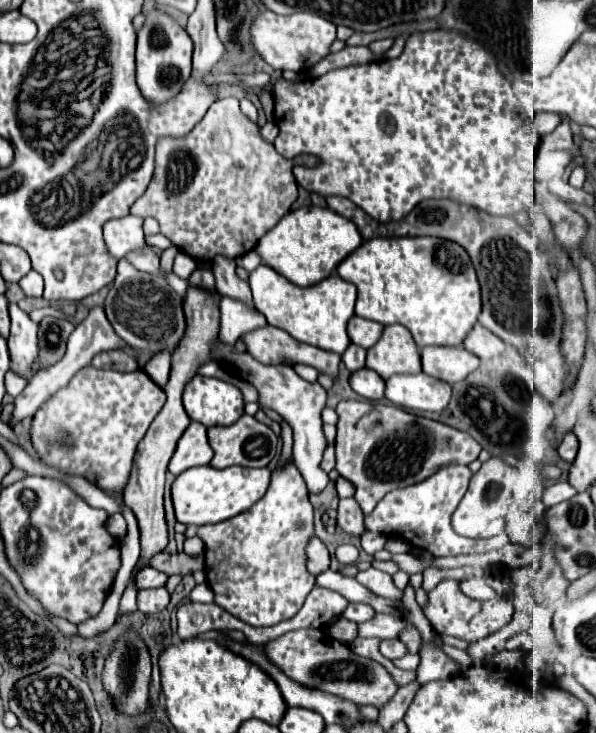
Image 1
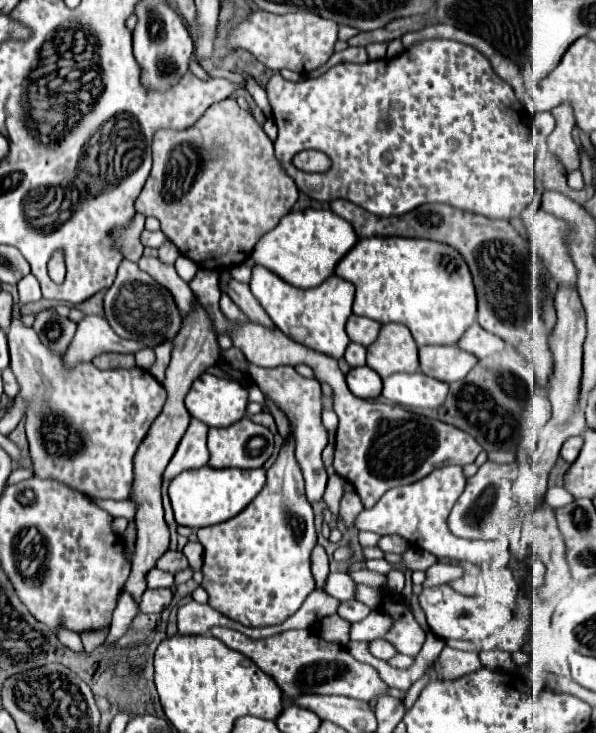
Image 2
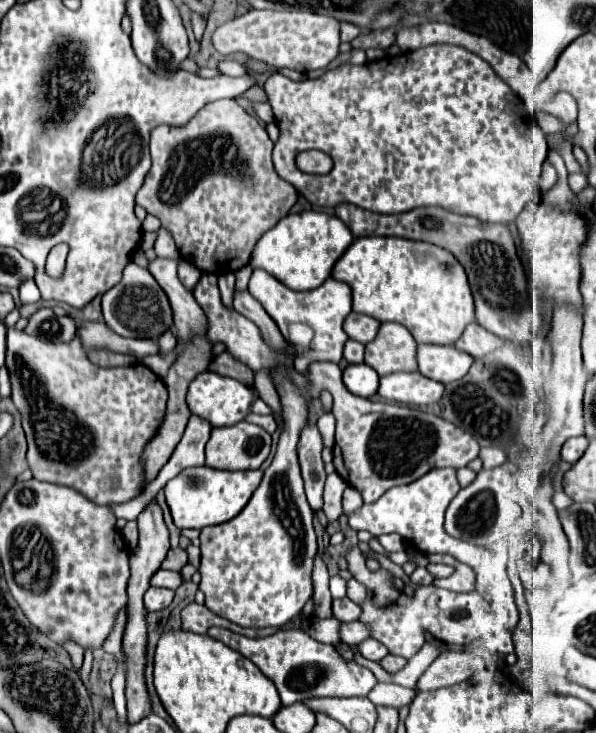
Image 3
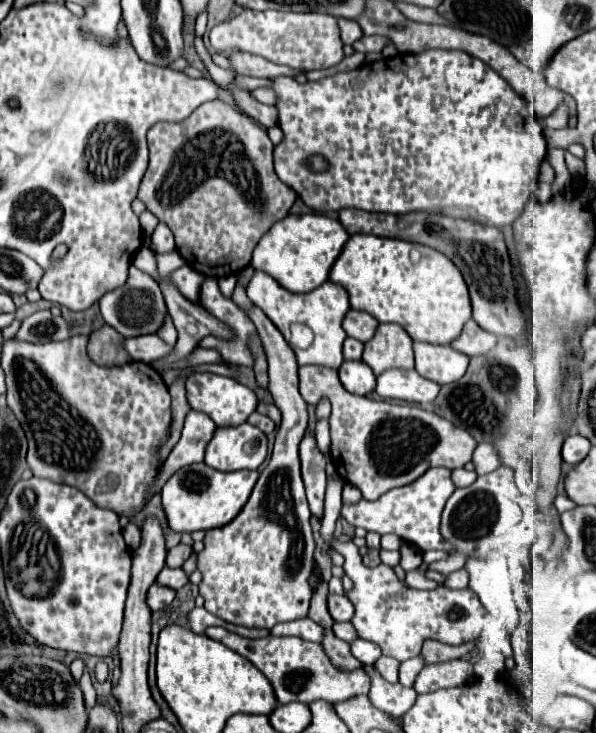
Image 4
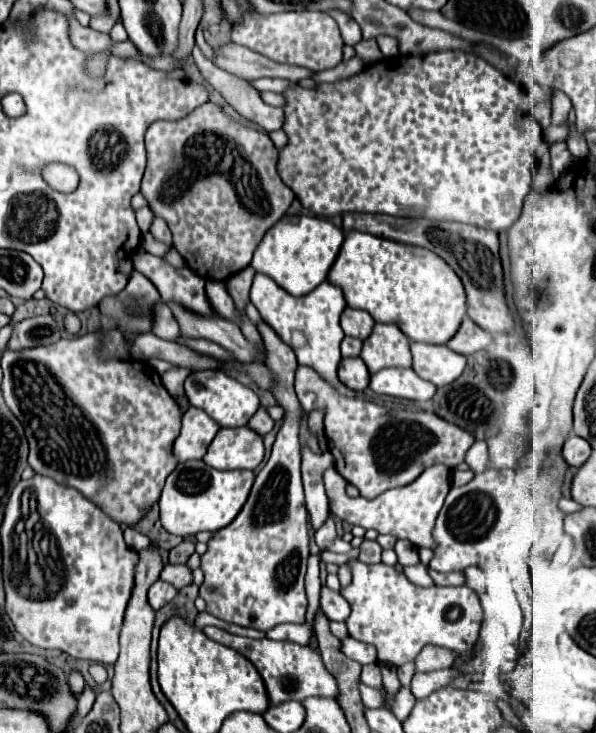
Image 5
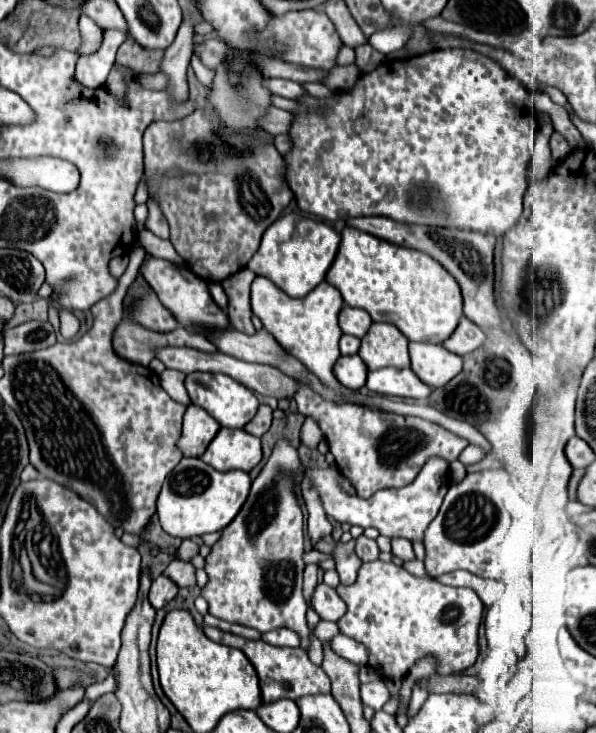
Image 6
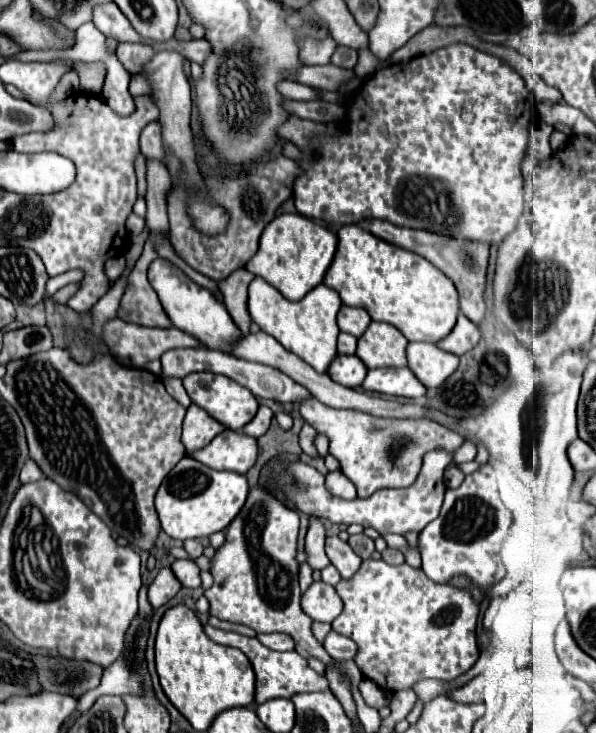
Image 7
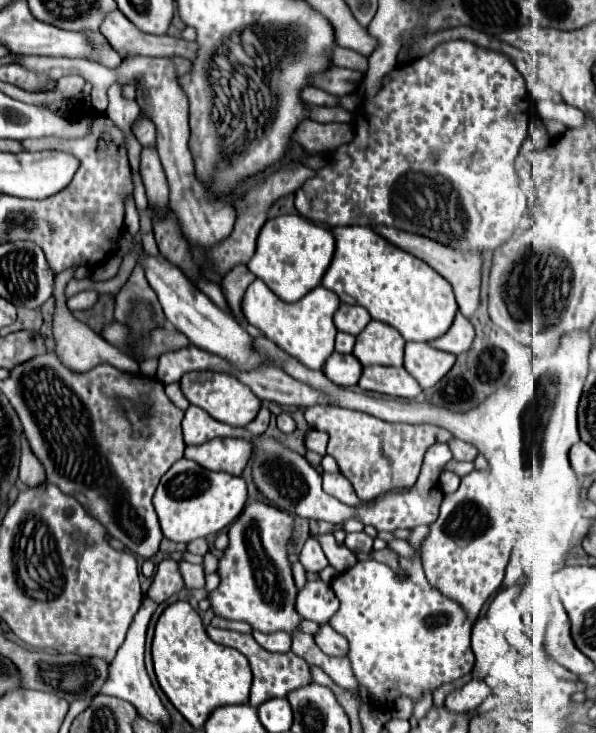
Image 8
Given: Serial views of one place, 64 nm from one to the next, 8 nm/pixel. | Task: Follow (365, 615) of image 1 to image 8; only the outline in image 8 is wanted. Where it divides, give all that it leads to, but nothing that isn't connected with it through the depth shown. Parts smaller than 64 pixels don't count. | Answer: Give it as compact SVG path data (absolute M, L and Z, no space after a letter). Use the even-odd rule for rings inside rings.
M306 582L302 590L298 590L296 596L296 612L304 620L312 620L318 624L324 624L332 618L332 614L338 610L338 598L334 596L332 588L322 582Z

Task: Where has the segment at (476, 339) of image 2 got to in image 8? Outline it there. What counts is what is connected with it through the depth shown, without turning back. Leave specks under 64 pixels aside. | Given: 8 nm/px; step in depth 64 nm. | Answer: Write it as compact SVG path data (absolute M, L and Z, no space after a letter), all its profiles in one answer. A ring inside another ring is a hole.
M458 312L452 326L450 326L450 330L444 336L432 340L430 346L458 356L458 354L466 352L472 346L472 340L474 340L474 326L470 324L470 320L466 316L462 316Z

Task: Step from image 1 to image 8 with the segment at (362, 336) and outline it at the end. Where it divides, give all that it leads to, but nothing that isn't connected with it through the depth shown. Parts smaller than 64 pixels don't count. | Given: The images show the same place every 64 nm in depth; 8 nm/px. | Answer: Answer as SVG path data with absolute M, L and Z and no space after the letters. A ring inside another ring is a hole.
M340 304L340 308L334 314L334 324L340 332L348 332L352 336L360 334L360 330L366 328L366 324L370 322L370 314L366 308L362 306L348 306L348 304Z

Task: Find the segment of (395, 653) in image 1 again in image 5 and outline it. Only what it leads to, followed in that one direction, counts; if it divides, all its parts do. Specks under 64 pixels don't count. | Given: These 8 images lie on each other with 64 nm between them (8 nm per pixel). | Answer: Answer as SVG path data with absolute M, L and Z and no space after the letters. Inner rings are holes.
M350 636L342 638L340 642L342 642L340 648L342 648L342 652L348 658L352 658L352 660L356 660L360 664L372 664L372 662L376 662L376 648L364 644L364 642L358 642L358 640L350 638Z

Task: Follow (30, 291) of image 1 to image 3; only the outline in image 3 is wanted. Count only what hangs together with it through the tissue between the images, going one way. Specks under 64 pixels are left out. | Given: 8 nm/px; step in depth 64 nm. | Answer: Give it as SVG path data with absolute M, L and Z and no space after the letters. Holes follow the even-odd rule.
M26 280L26 282L20 286L20 298L22 298L22 304L38 302L38 300L41 299L41 294L38 286L34 284L34 280Z

